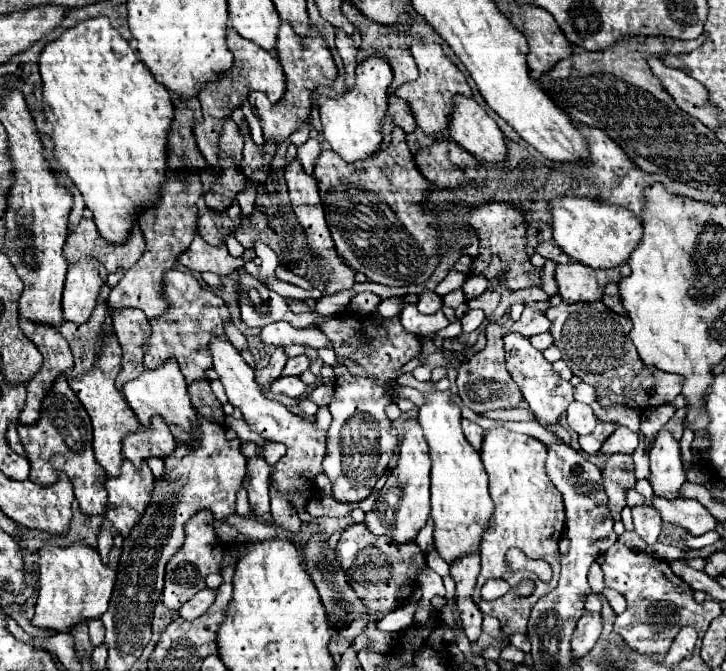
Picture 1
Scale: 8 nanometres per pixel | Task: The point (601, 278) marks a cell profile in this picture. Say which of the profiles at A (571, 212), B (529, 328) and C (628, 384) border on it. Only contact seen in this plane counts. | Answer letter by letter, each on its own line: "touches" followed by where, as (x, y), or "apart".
A: touches (598, 268)
B: apart
C: touches (581, 302)

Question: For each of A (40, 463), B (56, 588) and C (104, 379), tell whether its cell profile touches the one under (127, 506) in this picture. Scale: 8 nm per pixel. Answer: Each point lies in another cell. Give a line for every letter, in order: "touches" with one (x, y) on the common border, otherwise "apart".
A: touches (107, 496)
B: touches (100, 557)
C: touches (119, 471)

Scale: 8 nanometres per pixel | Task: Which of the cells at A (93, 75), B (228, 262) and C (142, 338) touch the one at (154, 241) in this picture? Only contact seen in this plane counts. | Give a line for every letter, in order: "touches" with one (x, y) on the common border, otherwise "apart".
A: touches (158, 200)
B: touches (188, 247)
C: touches (132, 307)

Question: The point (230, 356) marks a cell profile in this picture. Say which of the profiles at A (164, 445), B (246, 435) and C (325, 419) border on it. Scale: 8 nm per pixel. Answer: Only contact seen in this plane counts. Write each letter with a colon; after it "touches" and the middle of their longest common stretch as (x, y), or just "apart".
A: apart
B: touches (254, 431)
C: touches (318, 427)

